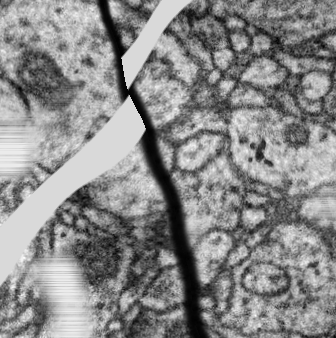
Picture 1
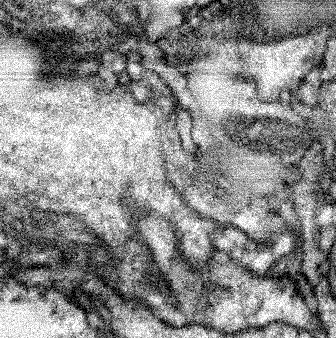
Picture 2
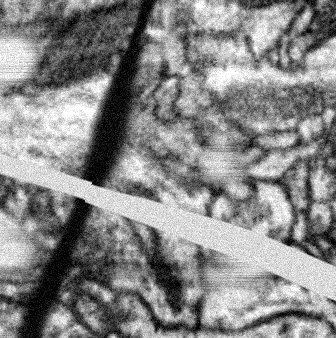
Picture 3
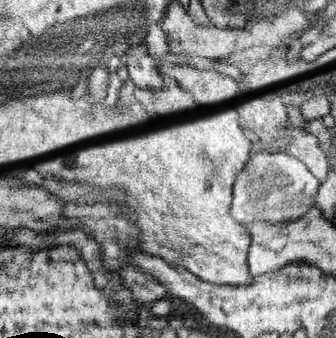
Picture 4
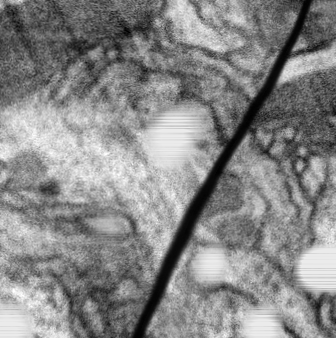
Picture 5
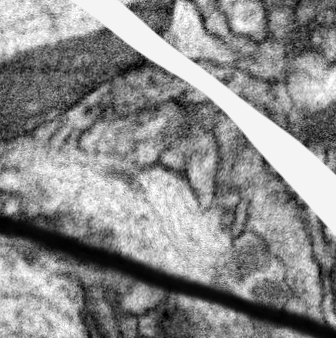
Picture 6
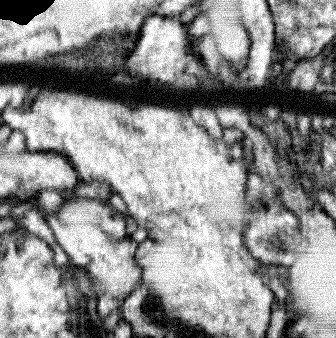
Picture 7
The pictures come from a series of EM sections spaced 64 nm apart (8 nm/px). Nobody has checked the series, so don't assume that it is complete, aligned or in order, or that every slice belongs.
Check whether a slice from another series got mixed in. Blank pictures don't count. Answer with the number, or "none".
1

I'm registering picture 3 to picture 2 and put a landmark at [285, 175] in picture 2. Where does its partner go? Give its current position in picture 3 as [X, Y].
[281, 140]

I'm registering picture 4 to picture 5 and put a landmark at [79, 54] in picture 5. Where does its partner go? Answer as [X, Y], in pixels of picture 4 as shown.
[96, 75]

